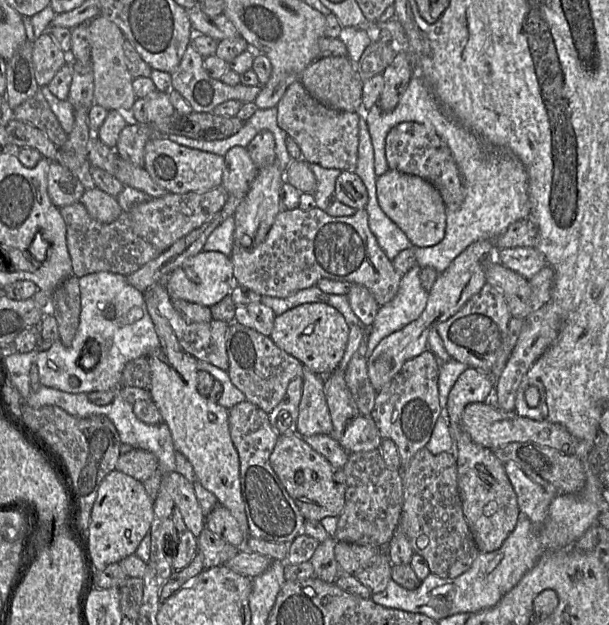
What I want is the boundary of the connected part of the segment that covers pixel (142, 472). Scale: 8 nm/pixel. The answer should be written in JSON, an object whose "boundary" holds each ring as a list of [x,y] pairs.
{"boundary":[[[132,449],[121,454],[116,464],[116,470],[143,483],[155,473],[160,473],[158,465],[156,456],[151,452]]]}

